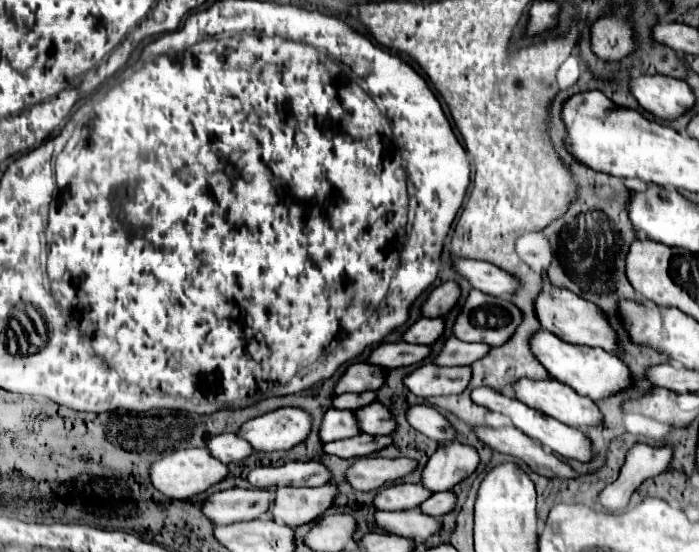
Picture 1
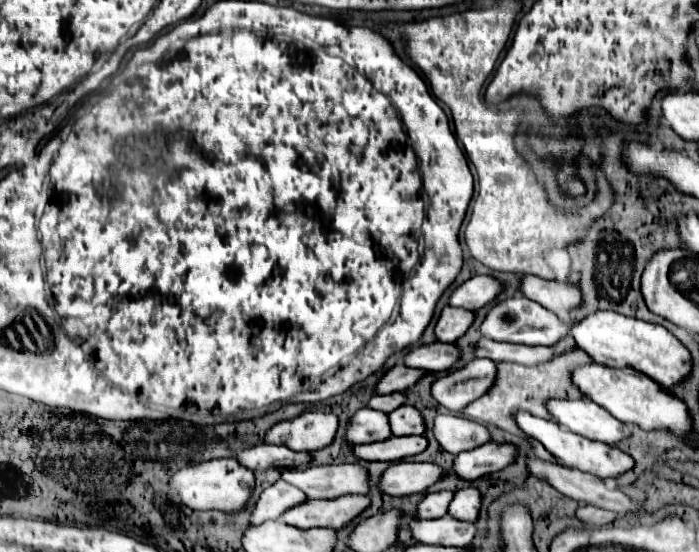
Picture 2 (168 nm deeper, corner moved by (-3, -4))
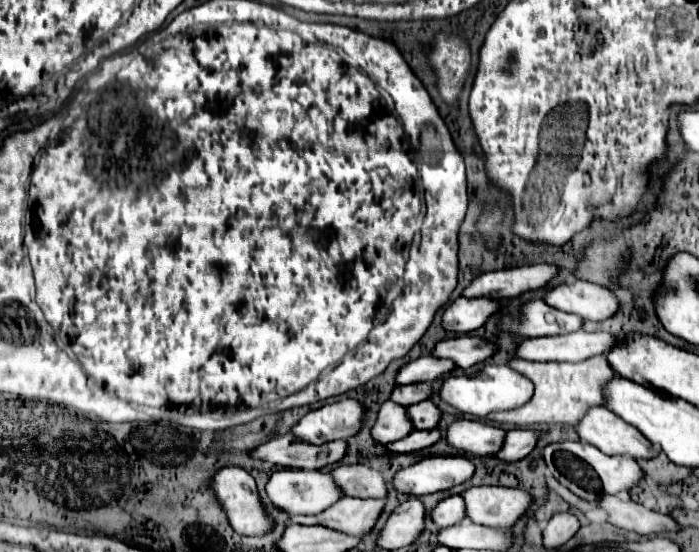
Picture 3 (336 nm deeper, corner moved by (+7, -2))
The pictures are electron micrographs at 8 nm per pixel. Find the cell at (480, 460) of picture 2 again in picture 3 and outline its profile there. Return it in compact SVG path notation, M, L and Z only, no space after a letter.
M513 429L507 433L505 445L497 457L503 461L519 461L535 449L537 441L539 433L533 433L533 429Z

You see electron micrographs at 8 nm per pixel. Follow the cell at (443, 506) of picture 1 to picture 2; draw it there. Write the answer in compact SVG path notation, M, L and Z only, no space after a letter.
M475 487L459 489L455 491L449 503L449 515L459 521L475 521L479 515L479 505L481 505L481 493Z

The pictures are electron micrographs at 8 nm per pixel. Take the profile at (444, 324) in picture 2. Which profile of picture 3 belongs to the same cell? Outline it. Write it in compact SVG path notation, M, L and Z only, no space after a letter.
M459 297L455 299L443 315L443 327L447 331L457 333L471 333L485 325L489 317L501 311L503 303L499 299L489 297Z

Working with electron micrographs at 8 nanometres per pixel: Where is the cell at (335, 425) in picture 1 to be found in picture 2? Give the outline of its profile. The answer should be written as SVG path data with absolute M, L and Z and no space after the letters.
M359 409L347 429L345 429L345 437L347 443L371 443L371 441L383 441L389 439L391 435L391 427L389 427L389 419L383 411L373 411L373 409Z

